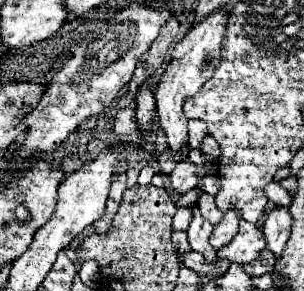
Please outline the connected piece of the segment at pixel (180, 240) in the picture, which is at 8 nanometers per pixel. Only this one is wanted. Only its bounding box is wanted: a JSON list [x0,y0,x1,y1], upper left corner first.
[171,232,191,264]

